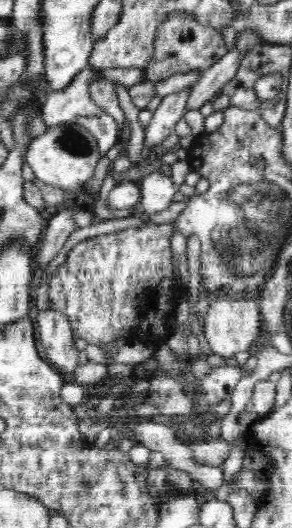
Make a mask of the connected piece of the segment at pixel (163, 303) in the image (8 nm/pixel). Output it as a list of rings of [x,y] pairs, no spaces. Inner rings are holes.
[[[150,221],[143,228],[127,228],[75,244],[67,254],[65,263],[57,268],[49,281],[50,308],[62,312],[68,318],[75,336],[86,340],[89,347],[108,346],[119,340],[125,340],[124,345],[141,342],[159,347],[159,344],[164,344],[176,324],[174,316],[178,310],[175,303],[186,300],[187,295],[187,286],[172,262],[170,241],[173,231],[172,224],[153,224]]]

